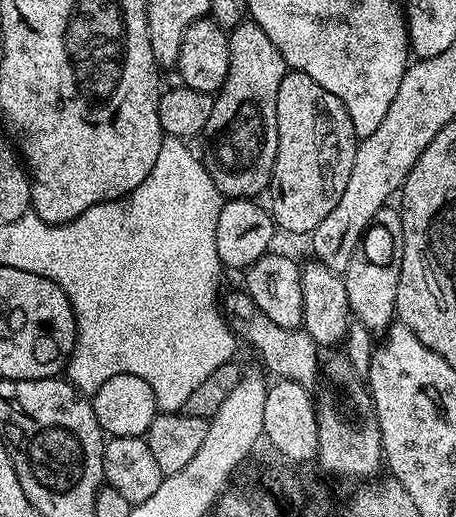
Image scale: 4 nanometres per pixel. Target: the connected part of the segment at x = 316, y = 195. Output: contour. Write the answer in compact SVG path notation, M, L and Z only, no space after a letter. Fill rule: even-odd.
M290 71L280 83L280 91L276 91L276 127L278 150L268 186L268 208L279 230L310 235L316 227L320 227L320 223L324 223L328 211L340 203L340 195L344 195L344 187L348 187L348 175L352 175L359 143L359 138L354 135L354 121L344 103L336 99L332 91L324 91L324 87L306 73Z

